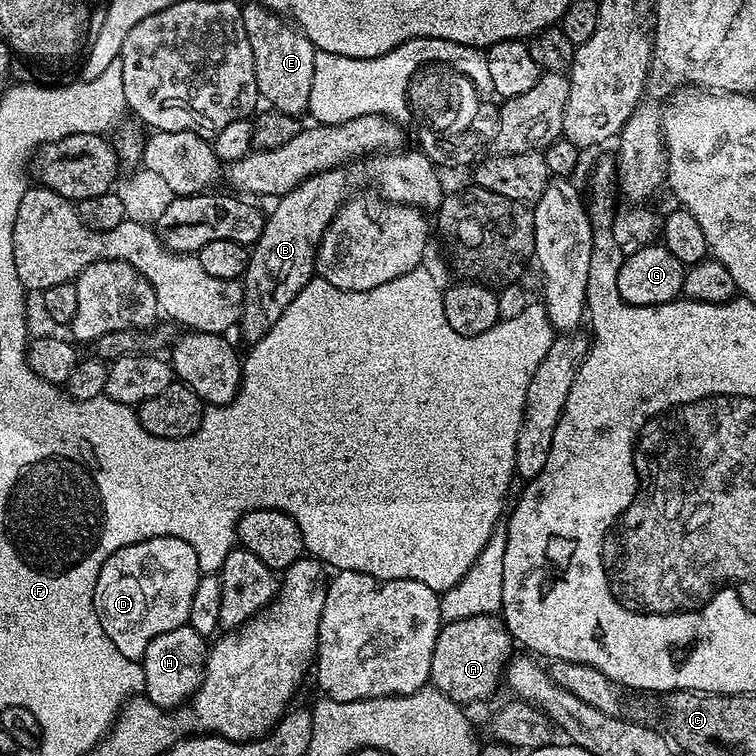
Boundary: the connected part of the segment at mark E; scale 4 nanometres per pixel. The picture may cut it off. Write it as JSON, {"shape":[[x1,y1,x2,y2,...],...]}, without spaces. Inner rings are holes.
{"shape":[[263,2,244,4,241,7,242,26,246,26,246,38,250,38,250,50,254,54,254,74,258,82,260,100,269,109,300,118,308,111,310,86,314,82,314,58,318,49,306,39,304,33,283,17,270,10]]}

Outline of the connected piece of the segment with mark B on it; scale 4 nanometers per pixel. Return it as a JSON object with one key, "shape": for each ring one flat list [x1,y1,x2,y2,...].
{"shape":[[401,150,398,152,375,153,361,160,350,162,346,165,340,165,336,168,330,168,328,171,319,172,318,175,308,176,294,190,288,191,284,196,275,201,276,204,264,217,262,234,256,239,255,244,251,245,248,254,248,265,242,277,244,285,244,305,240,311,240,322,238,332,248,339,249,345,257,344,262,337,282,318,286,306,298,298,302,286,314,278,314,269,316,266,316,251,320,248,322,238,330,226,330,222,338,214,338,210,345,201,351,199,356,191,366,180,369,180,378,188,379,195,392,203,405,204,411,208,421,210,439,209,440,203,444,197,441,173,435,164,435,161,429,159,422,150]]}

